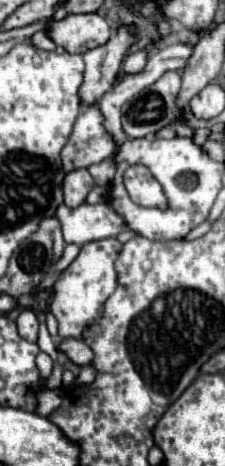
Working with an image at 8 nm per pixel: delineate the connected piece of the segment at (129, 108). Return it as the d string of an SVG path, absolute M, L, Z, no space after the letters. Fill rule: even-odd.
M169 71L169 75L163 75L161 79L157 79L157 83L149 85L145 91L141 91L141 95L137 95L135 99L129 99L123 107L121 107L121 123L123 123L123 131L127 137L131 139L139 139L139 137L147 137L147 135L155 135L159 129L163 127L171 127L177 123L185 123L193 129L205 127L203 121L195 119L191 115L191 111L181 111L177 109L177 93L181 89L181 77L173 71Z

